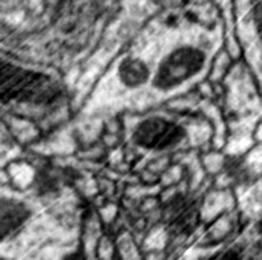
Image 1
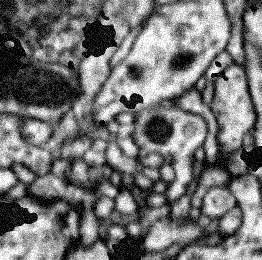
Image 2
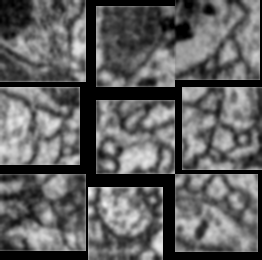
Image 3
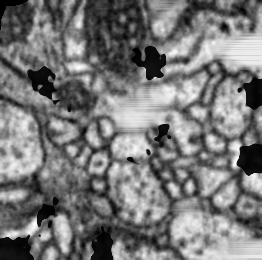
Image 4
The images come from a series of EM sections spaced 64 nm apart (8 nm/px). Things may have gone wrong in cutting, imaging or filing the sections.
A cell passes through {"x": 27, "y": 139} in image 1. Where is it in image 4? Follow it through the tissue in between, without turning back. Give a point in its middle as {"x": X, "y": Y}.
{"x": 62, "y": 131}

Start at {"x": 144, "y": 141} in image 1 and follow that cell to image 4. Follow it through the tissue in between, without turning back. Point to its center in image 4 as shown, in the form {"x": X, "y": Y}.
{"x": 189, "y": 134}

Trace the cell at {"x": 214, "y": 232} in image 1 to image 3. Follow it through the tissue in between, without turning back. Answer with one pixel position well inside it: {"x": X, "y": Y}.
{"x": 238, "y": 200}

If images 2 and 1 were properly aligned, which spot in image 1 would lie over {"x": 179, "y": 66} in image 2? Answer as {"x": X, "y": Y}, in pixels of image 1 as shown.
{"x": 181, "y": 68}

